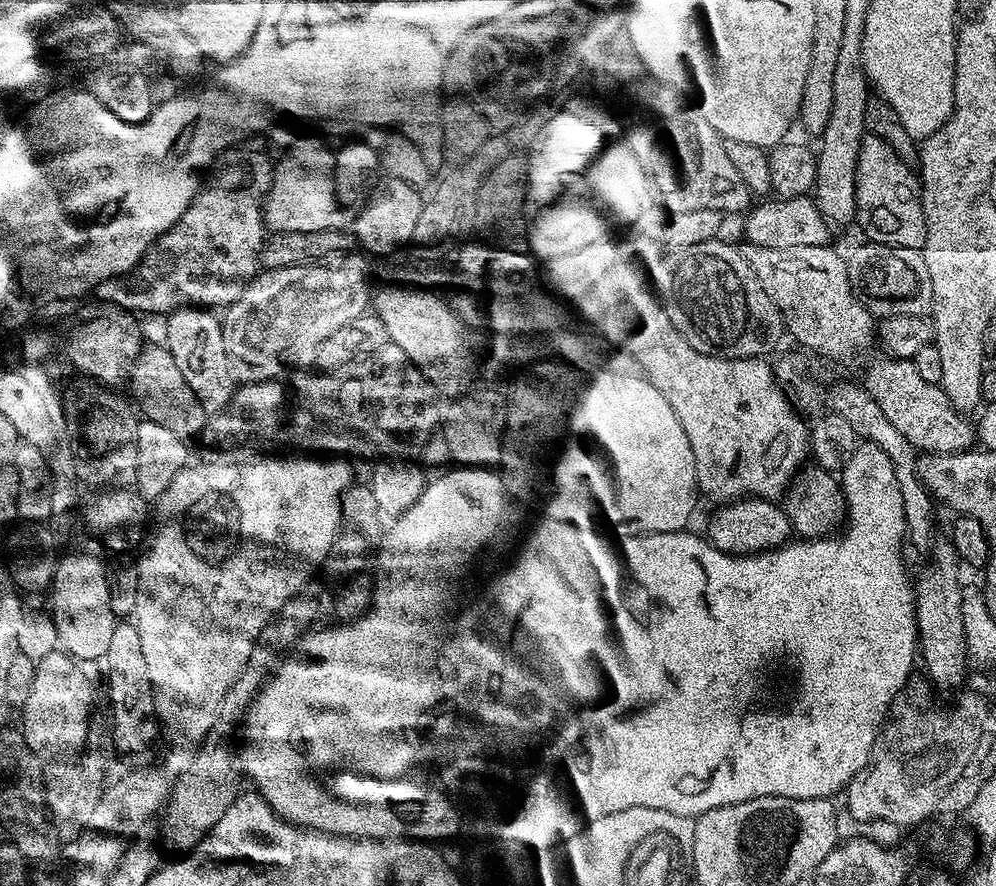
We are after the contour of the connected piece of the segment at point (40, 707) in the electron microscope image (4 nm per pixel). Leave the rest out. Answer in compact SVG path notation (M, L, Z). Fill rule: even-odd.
M63 650L36 660L34 682L22 709L22 731L30 750L48 758L64 758L79 753L87 745L84 743L92 720L92 680L80 668L81 661Z

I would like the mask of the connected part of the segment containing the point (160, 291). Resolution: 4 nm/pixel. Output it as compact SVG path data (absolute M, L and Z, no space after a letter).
M209 187L193 198L179 222L163 232L136 263L126 280L128 293L122 299L123 307L136 314L167 314L185 306L223 310L257 275L265 239L260 204Z

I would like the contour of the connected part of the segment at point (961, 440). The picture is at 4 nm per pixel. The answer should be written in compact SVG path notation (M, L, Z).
M883 358L876 360L868 368L862 379L862 386L874 402L882 409L882 414L890 418L894 430L904 435L921 453L930 452L966 452L973 447L977 439L976 430L965 413L957 412L956 407L946 398L939 384L926 382L914 370L911 360Z

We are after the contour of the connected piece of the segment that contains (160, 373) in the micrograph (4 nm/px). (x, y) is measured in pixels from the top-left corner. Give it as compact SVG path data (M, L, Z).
M152 344L149 348L148 345L141 347L140 353L136 355L130 373L131 399L142 413L143 419L158 422L158 426L166 426L166 430L171 430L178 434L178 438L188 442L191 441L191 436L199 437L203 433L206 413L194 390L190 390L186 378L182 378L178 366L174 366L174 358L170 358L167 347L157 344Z

